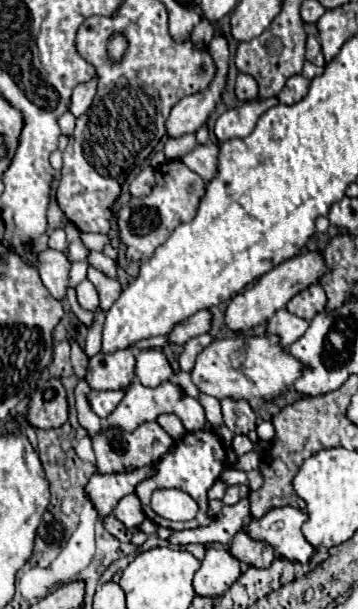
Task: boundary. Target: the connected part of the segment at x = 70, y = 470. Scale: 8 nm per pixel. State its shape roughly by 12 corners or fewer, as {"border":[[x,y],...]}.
{"border":[[78,428],[36,430],[52,502],[86,500],[96,464],[76,456]]}

